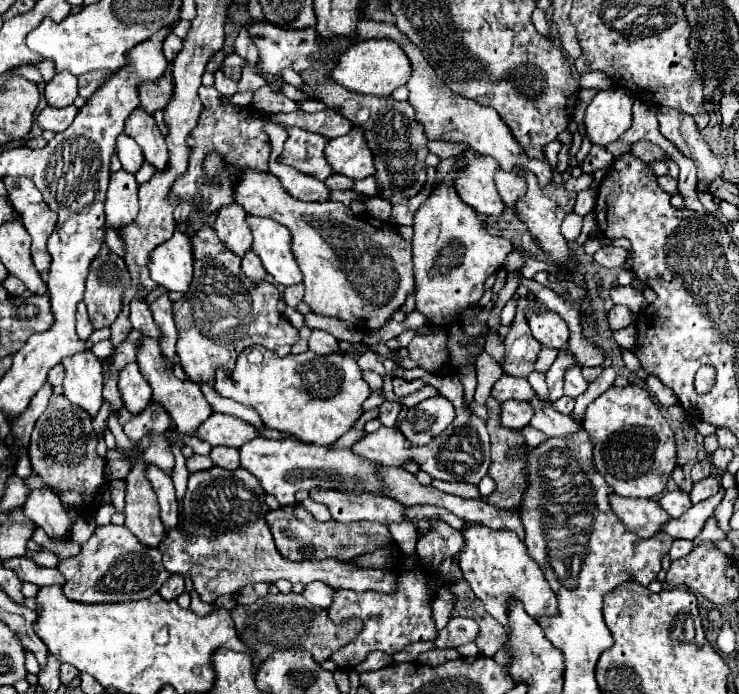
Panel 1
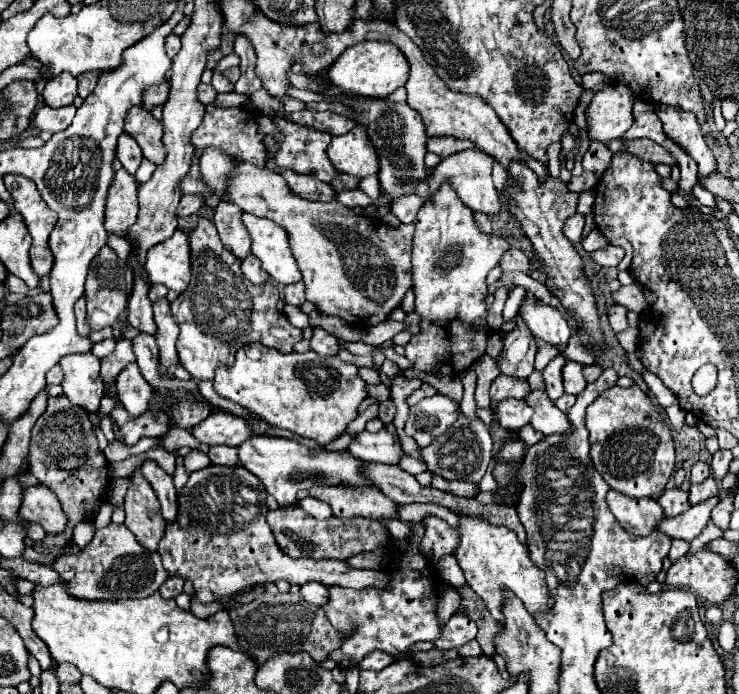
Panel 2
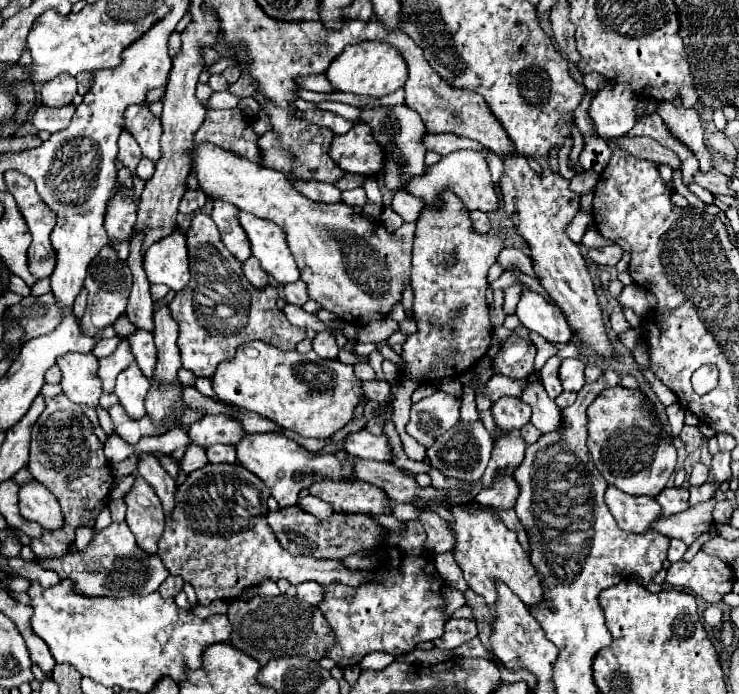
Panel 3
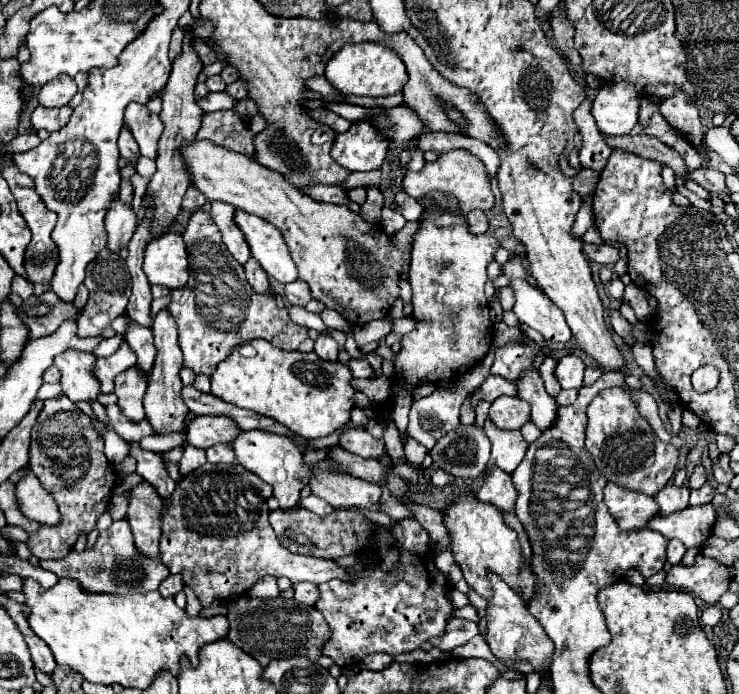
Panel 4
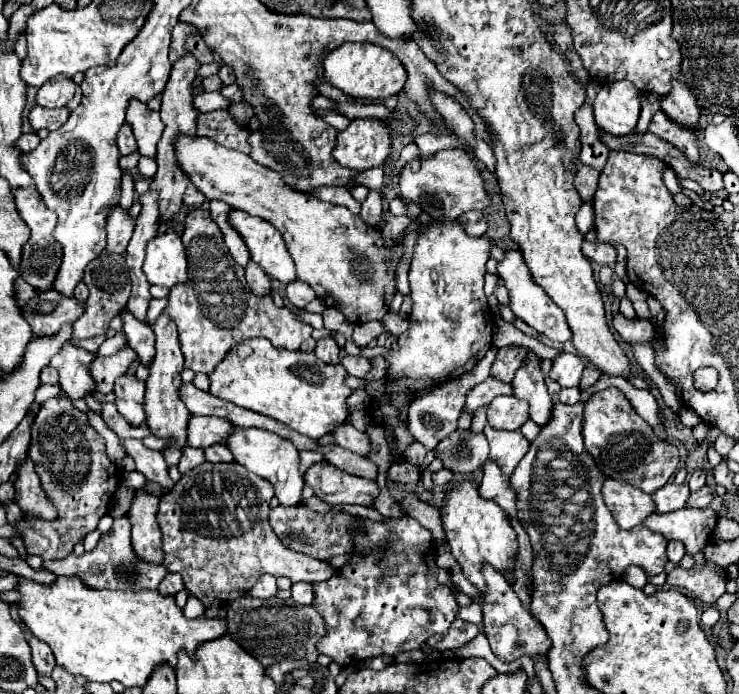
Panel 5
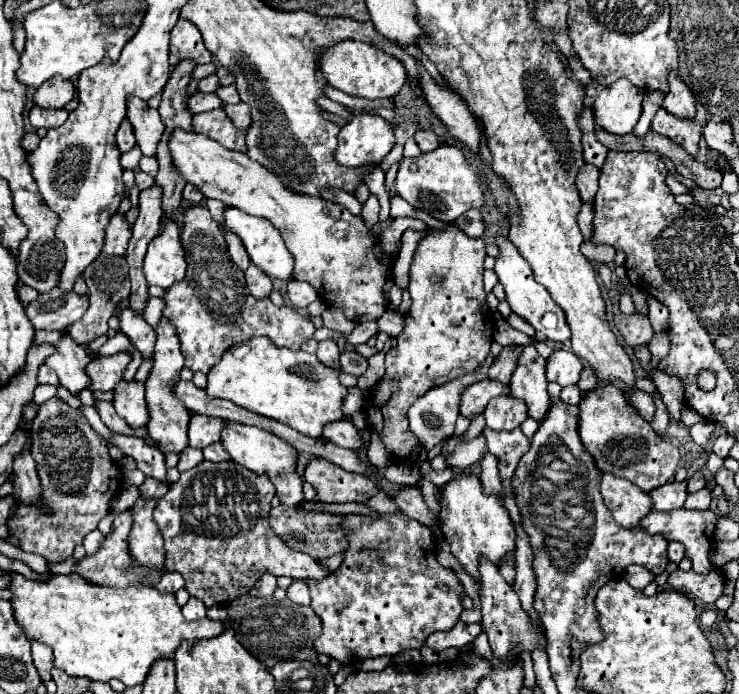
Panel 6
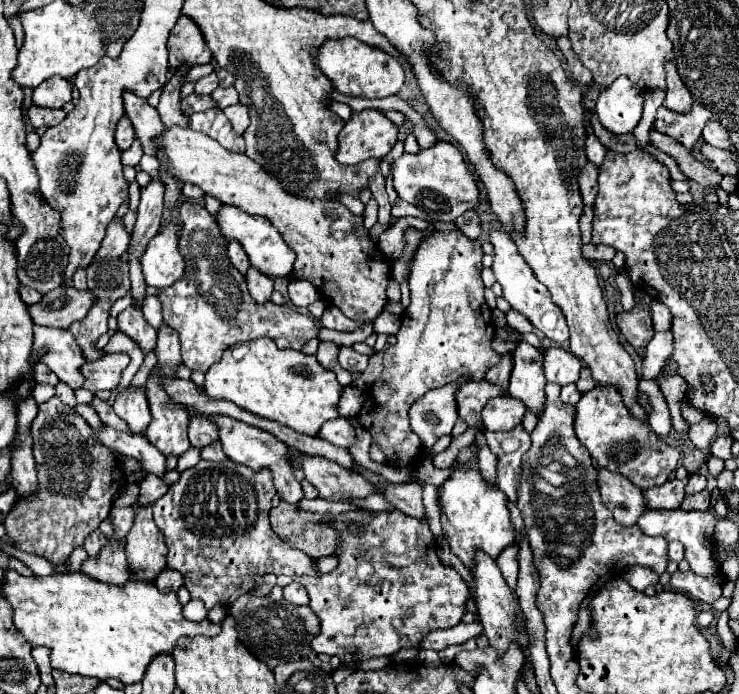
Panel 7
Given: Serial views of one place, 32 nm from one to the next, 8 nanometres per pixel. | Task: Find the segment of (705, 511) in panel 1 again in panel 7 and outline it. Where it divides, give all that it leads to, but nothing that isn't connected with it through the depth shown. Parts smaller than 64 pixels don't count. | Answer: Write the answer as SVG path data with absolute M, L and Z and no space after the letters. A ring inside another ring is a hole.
M648 510L648 512L644 512L644 516L640 516L638 526L648 536L650 534L658 534L658 536L666 538L668 542L670 540L680 542L684 546L684 550L686 550L684 560L690 562L690 570L696 572L698 576L722 580L720 566L714 560L714 538L712 538L712 532L714 532L714 526L716 526L716 516L712 512L684 512L684 510L668 510L668 512L664 512L664 510Z

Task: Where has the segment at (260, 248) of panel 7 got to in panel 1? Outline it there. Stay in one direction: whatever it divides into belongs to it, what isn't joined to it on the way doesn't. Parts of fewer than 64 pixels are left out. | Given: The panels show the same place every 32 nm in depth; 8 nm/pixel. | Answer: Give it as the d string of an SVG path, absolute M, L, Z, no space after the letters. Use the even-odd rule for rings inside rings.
M246 216L254 236L252 252L262 260L264 270L282 286L302 282L302 272L290 250L290 232L270 218Z

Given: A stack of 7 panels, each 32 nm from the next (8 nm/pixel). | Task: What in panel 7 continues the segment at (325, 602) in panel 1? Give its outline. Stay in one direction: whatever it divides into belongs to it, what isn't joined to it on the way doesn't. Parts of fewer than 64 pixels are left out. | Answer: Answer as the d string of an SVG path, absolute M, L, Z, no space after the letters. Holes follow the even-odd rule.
M292 582L292 584L288 584L288 586L284 588L284 600L290 602L290 604L300 604L300 606L304 606L304 604L308 604L308 594L304 592L304 586Z

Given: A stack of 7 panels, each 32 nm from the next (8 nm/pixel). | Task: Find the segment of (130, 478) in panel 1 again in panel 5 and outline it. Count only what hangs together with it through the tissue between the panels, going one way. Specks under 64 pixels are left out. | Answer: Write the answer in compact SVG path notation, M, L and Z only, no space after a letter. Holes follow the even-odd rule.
M144 488L136 490L136 498L128 512L132 522L132 548L136 556L144 562L162 564L164 550L162 550L162 534L156 522L160 498L154 494L146 494Z

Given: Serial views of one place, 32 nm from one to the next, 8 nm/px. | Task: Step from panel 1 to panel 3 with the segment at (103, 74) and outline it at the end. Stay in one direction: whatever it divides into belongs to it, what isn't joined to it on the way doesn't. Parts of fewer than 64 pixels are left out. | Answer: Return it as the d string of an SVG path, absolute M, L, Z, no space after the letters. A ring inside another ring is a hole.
M81 72L78 75L76 75L76 81L78 84L78 93L81 96L84 96L86 92L90 89L90 86L92 86L92 78L93 73L92 72Z

